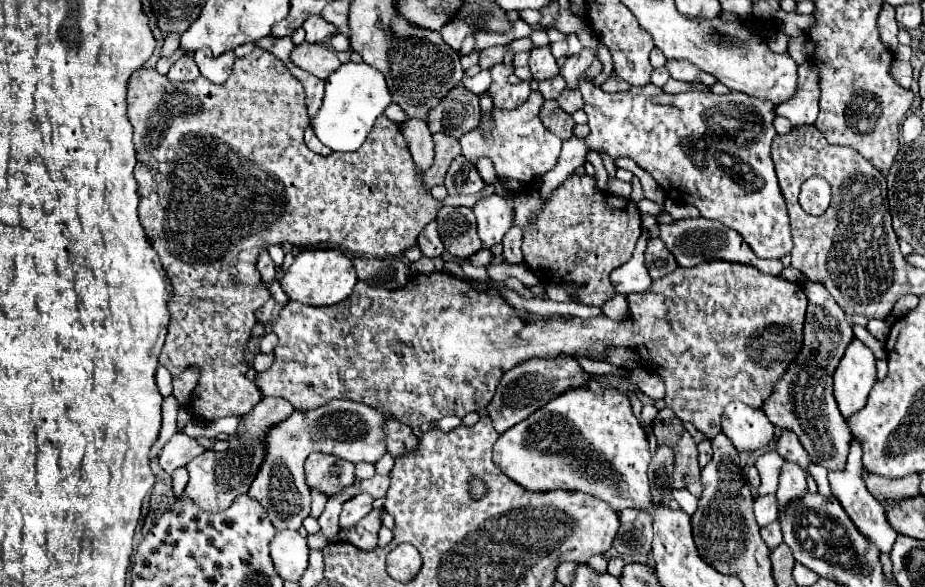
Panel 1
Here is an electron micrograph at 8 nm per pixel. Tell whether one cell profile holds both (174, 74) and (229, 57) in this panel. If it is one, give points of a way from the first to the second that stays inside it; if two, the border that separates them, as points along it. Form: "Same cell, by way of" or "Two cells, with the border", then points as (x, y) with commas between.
Two cells, with the border (192, 54), (193, 59), (197, 64), (197, 67), (199, 67), (201, 75)

